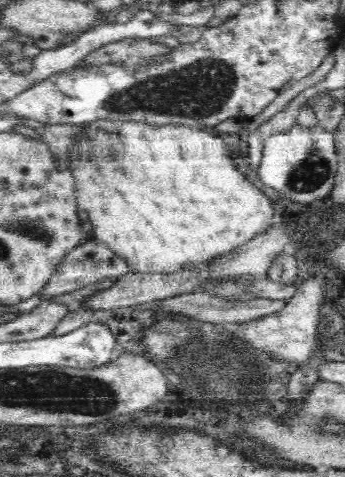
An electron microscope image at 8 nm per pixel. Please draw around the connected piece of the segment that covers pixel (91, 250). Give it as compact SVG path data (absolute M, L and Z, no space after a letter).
M91 239L84 244L78 245L72 249L62 260L57 271L49 278L49 283L40 291L43 300L63 295L64 293L76 293L79 289L93 285L97 281L107 278L119 278L125 273L131 272L129 262L123 256L117 256L109 246Z

